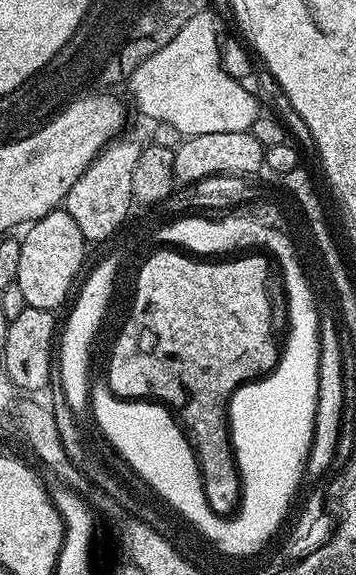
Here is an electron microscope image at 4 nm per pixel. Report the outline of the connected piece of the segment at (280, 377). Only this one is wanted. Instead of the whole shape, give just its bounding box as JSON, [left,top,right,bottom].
[90,344,320,553]

